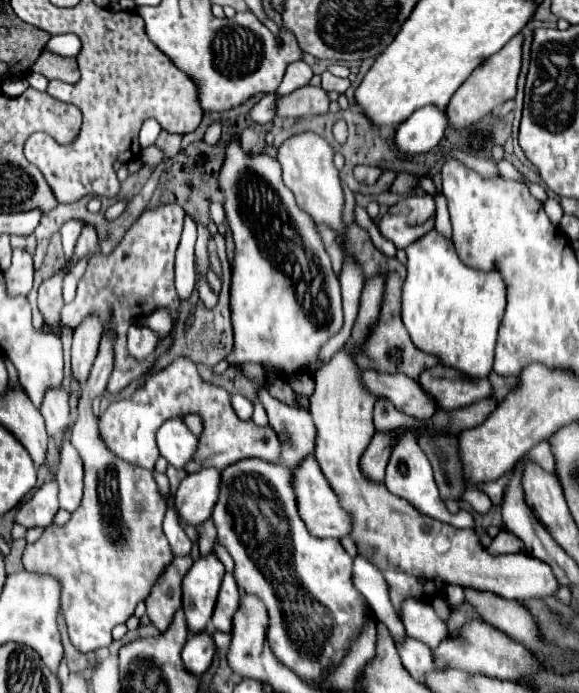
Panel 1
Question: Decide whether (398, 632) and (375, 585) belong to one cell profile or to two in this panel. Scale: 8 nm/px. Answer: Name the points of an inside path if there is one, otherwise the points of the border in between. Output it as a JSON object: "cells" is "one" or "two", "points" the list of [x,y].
{"cells":"one","points":[[383,609]]}

